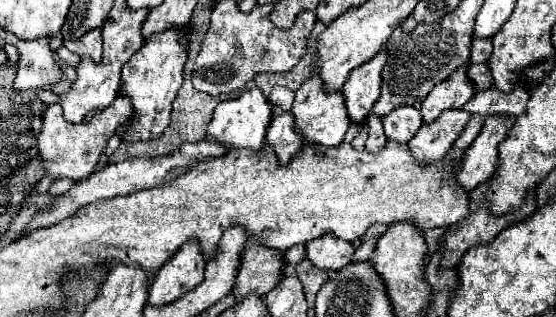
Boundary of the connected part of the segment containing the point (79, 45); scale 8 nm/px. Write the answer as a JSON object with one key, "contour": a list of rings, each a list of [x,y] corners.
{"contour":[[[90,29],[86,35],[82,35],[80,39],[62,39],[64,47],[78,53],[78,55],[88,55],[94,61],[100,61],[102,55],[102,37],[100,37],[100,29]]]}

